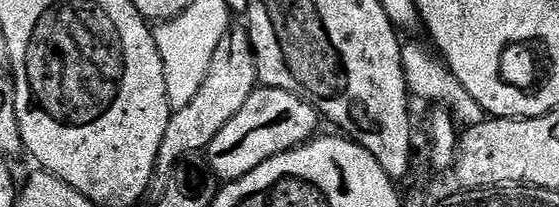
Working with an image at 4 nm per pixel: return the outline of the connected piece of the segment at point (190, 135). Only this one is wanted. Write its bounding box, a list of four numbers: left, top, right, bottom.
[156,26,257,176]

